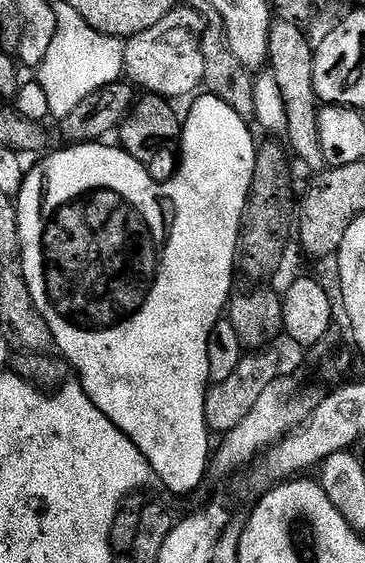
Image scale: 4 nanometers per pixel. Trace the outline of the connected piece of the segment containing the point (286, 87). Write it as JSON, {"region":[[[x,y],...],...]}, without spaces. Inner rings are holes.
{"region":[[[276,20],[272,23],[270,40],[268,41],[268,60],[270,73],[277,81],[278,89],[285,101],[286,122],[288,128],[286,138],[292,141],[290,150],[312,169],[319,172],[325,169],[326,163],[322,156],[322,140],[318,140],[318,116],[320,106],[314,84],[314,49],[308,42],[308,35],[303,29],[296,27],[292,20]],[[284,21],[284,22],[280,22]],[[296,153],[296,154],[295,154]]]}

